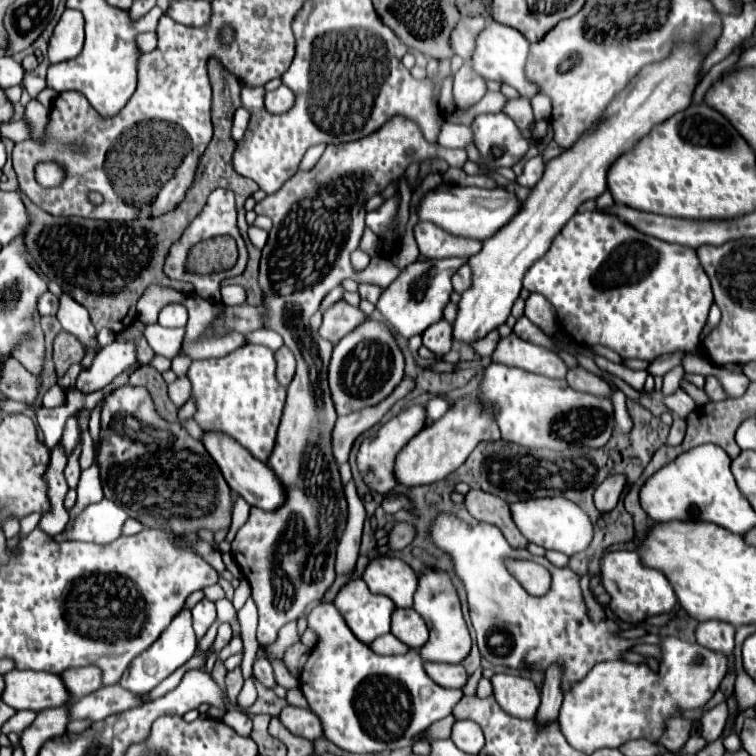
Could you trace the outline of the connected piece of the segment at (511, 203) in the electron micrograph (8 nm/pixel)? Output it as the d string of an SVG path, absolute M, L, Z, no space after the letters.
M441 184L421 200L419 220L429 220L451 234L487 240L497 230L507 226L507 222L511 222L511 218L515 218L519 210L521 210L521 200L513 192L507 192L505 188L489 190L489 188L461 188L453 184Z

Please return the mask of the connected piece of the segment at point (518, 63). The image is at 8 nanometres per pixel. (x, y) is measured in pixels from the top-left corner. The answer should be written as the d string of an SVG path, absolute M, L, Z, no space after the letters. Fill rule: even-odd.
M489 22L477 38L477 48L473 52L471 64L475 72L479 72L485 80L497 80L497 82L509 84L517 88L521 96L533 98L539 92L539 86L535 86L535 82L531 82L525 74L527 58L529 58L529 40L519 30L499 24L499 22Z

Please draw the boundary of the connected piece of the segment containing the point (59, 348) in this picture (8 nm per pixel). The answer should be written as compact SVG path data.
M63 334L65 338L59 340L55 338L55 344L53 344L53 362L55 362L55 370L57 370L57 378L63 378L67 374L67 370L81 362L85 350L83 350L83 344L75 338L75 336L67 336Z

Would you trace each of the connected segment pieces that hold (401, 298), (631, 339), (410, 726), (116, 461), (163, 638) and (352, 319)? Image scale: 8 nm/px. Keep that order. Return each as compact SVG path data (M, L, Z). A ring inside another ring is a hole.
M445 258L445 260L425 260L409 264L399 274L399 278L389 288L383 290L377 302L377 310L381 312L383 320L391 326L391 330L403 338L411 338L423 334L431 324L441 320L443 308L449 302L449 294L453 290L451 276L465 262L467 262L465 258Z
M577 212L565 226L563 230L553 238L553 244L551 248L547 250L547 254L543 258L539 258L523 276L523 288L527 288L529 292L539 292L543 294L551 304L553 308L557 310L557 320L559 320L559 326L561 330L571 336L577 344L583 344L583 346L605 346L605 348L611 348L615 350L621 358L639 358L639 360L655 360L657 356L661 354L671 354L671 352L677 352L677 350L685 350L685 352L695 352L699 348L699 336L703 332L703 326L707 322L707 314L709 314L709 308L713 304L713 292L711 292L711 284L709 284L709 278L705 274L705 270L701 268L699 264L699 258L695 254L695 250L691 248L685 248L685 246L679 246L679 244L669 244L669 242L661 242L657 238L651 238L651 236L645 236L641 232L637 232L635 228L619 222L619 218L615 218L613 214L607 214L607 212Z
M333 602L317 604L309 614L309 628L313 628L319 636L317 646L313 648L303 674L301 674L301 692L307 698L309 708L321 718L323 734L327 740L337 744L339 748L355 754L377 754L383 750L399 750L411 744L411 740L423 732L429 724L449 716L463 696L461 690L449 690L435 684L417 654L417 650L409 650L397 656L379 656L367 644L357 640L343 620L341 612Z
M125 384L105 398L97 466L105 496L147 528L183 534L199 528L217 532L231 524L229 486L219 466L183 426L169 424L155 412L153 400L143 386Z
M181 610L181 614L177 614L173 618L173 622L165 628L165 632L159 636L159 640L147 648L141 656L137 656L129 670L123 674L119 686L123 686L125 690L133 692L133 694L145 694L149 690L153 690L159 682L163 682L171 672L175 672L179 666L183 666L189 658L193 658L197 648L197 638L195 632L191 628L191 612L189 610Z
M339 300L323 314L323 324L319 328L319 334L331 340L333 344L337 344L347 332L351 332L363 320L365 320L365 314L359 308L353 308L345 300Z

